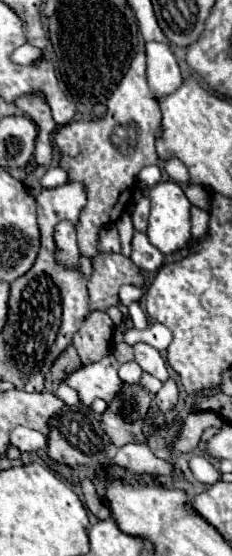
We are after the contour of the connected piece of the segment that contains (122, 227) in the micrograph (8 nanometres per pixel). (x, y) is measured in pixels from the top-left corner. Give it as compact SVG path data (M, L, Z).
M122 213L120 219L116 221L118 233L120 233L120 243L122 243L122 255L130 257L130 239L134 235L134 227L132 227L132 219L128 213Z

